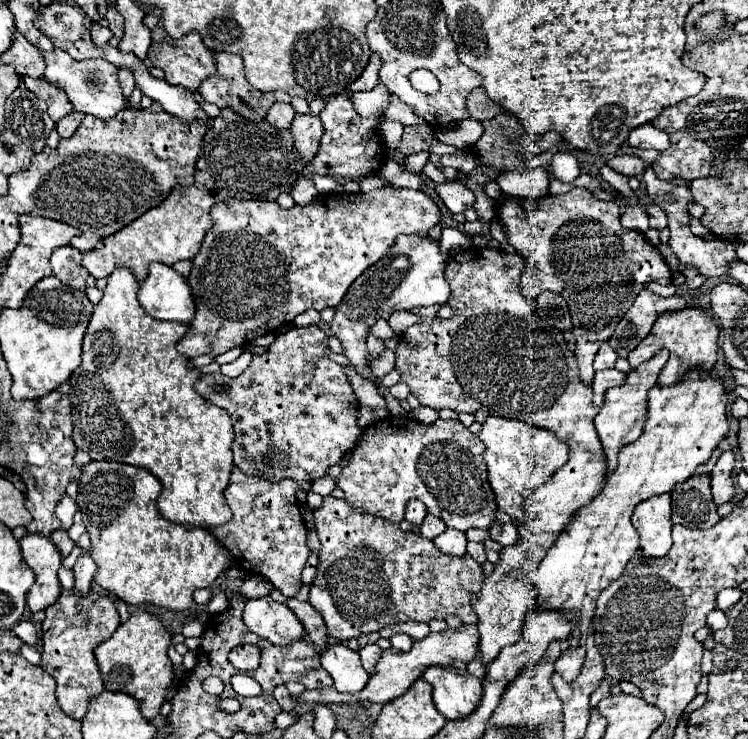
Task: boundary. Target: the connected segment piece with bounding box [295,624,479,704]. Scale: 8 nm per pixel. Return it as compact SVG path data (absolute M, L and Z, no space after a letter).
M463 624L457 630L447 628L443 632L429 632L429 636L415 640L413 648L409 652L401 652L393 647L383 650L379 664L377 664L377 674L373 674L367 682L367 686L357 692L357 694L345 694L337 692L333 686L331 688L319 688L319 690L305 690L301 696L297 696L297 702L313 702L313 704L331 704L331 702L379 702L387 704L389 700L405 694L409 686L429 668L429 666L449 666L453 660L459 662L471 662L475 660L477 654L477 626L475 624Z

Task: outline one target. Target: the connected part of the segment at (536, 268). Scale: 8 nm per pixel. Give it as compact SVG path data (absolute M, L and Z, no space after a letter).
M573 188L559 196L547 194L539 200L509 196L499 200L497 216L505 226L509 244L525 258L523 288L551 290L567 300L577 344L579 378L583 384L591 384L595 376L593 358L601 342L613 336L637 294L649 282L671 284L673 270L653 244L635 238L633 230L621 226L619 204L601 202L585 188Z

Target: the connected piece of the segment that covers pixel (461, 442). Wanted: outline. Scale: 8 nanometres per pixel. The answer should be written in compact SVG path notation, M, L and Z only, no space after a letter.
M387 416L369 424L355 450L349 464L341 470L337 486L345 492L345 502L353 508L359 508L363 514L373 514L385 520L399 524L403 518L405 504L411 498L417 498L425 504L427 512L445 522L447 528L471 530L471 528L491 528L497 512L493 490L489 488L487 468L483 460L485 444L469 432L459 420L435 420L433 424L421 424L407 416Z

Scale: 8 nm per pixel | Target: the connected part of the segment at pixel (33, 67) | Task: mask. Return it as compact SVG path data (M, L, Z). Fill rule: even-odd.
M15 32L15 44L1 56L1 64L13 64L19 76L31 76L31 78L41 78L45 72L45 60L33 44L29 44L19 32Z

